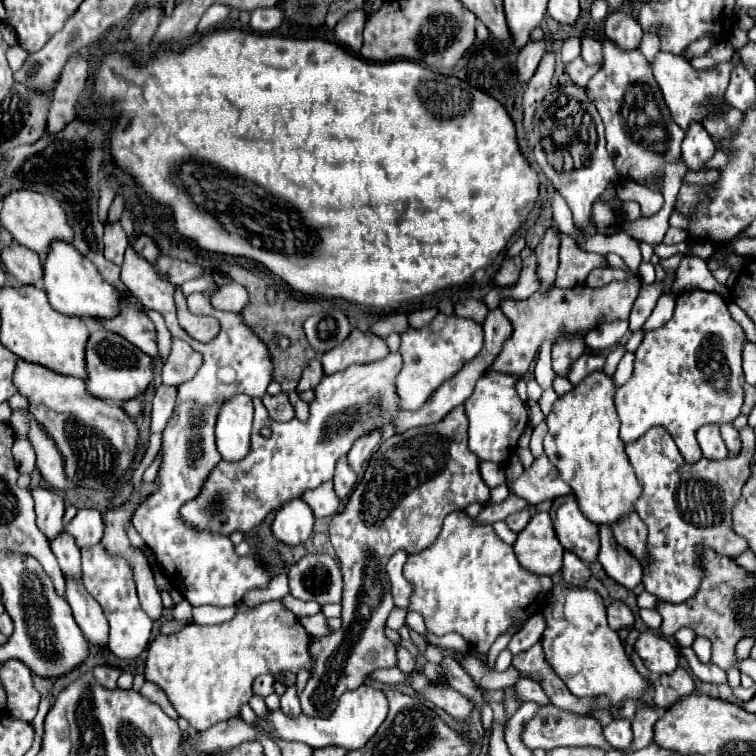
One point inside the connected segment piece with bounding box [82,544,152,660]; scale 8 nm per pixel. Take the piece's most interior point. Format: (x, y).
(109, 580)

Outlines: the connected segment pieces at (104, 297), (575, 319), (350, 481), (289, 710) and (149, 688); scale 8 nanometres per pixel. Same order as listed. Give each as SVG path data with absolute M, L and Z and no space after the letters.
M54 242L48 256L44 258L44 290L50 298L52 308L62 314L78 316L82 320L110 320L120 312L120 294L110 286L100 272L82 256L72 244Z
M632 276L628 282L612 282L598 290L592 290L590 286L584 284L570 290L552 288L546 296L534 294L526 300L502 300L500 310L514 324L514 332L510 334L510 340L506 340L502 352L496 356L496 360L490 364L488 370L506 372L518 378L524 376L544 340L556 340L560 334L568 332L588 332L594 326L612 320L628 320L634 300L638 298L638 292L640 292L640 280Z
M342 456L342 460L338 460L338 464L336 464L336 474L334 474L336 494L338 494L340 498L346 498L346 496L352 492L354 484L356 484L356 474L354 474L354 470L350 468L346 456Z
M296 684L286 688L284 696L280 698L280 706L282 706L282 710L288 716L298 716L300 714L300 702L298 702L298 688L296 688Z
M144 682L144 686L142 686L142 690L140 690L140 694L142 696L146 696L150 702L154 702L154 704L158 704L172 720L178 720L178 714L176 714L176 710L172 708L172 704L168 702L168 698L166 698L166 694L154 684L154 682Z

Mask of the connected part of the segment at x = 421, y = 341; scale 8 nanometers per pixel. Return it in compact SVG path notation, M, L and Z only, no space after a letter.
M438 314L428 326L420 330L408 330L400 334L402 342L398 352L402 354L402 370L396 380L398 406L402 410L418 410L430 398L430 394L450 380L460 368L482 350L482 326L468 318Z

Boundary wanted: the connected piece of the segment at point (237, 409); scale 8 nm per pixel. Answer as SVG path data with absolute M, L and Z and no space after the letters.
M246 394L222 404L216 420L216 446L224 460L242 460L250 450L252 398Z

